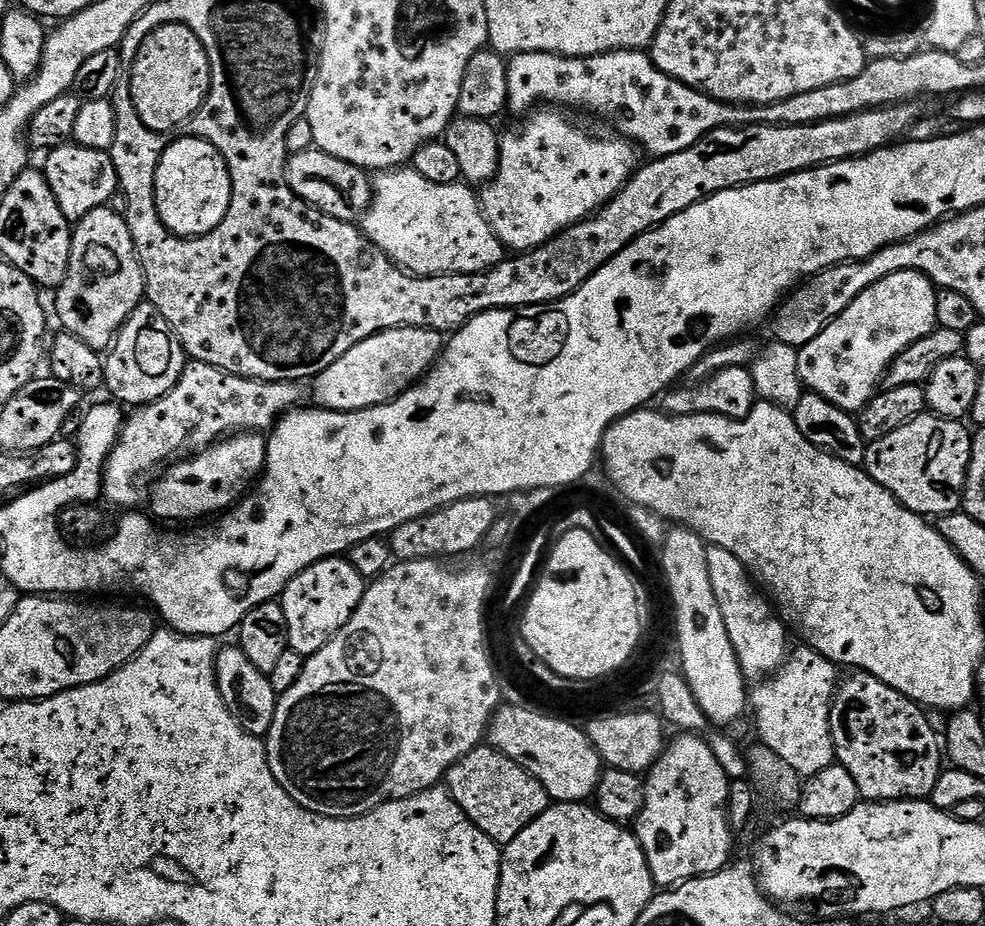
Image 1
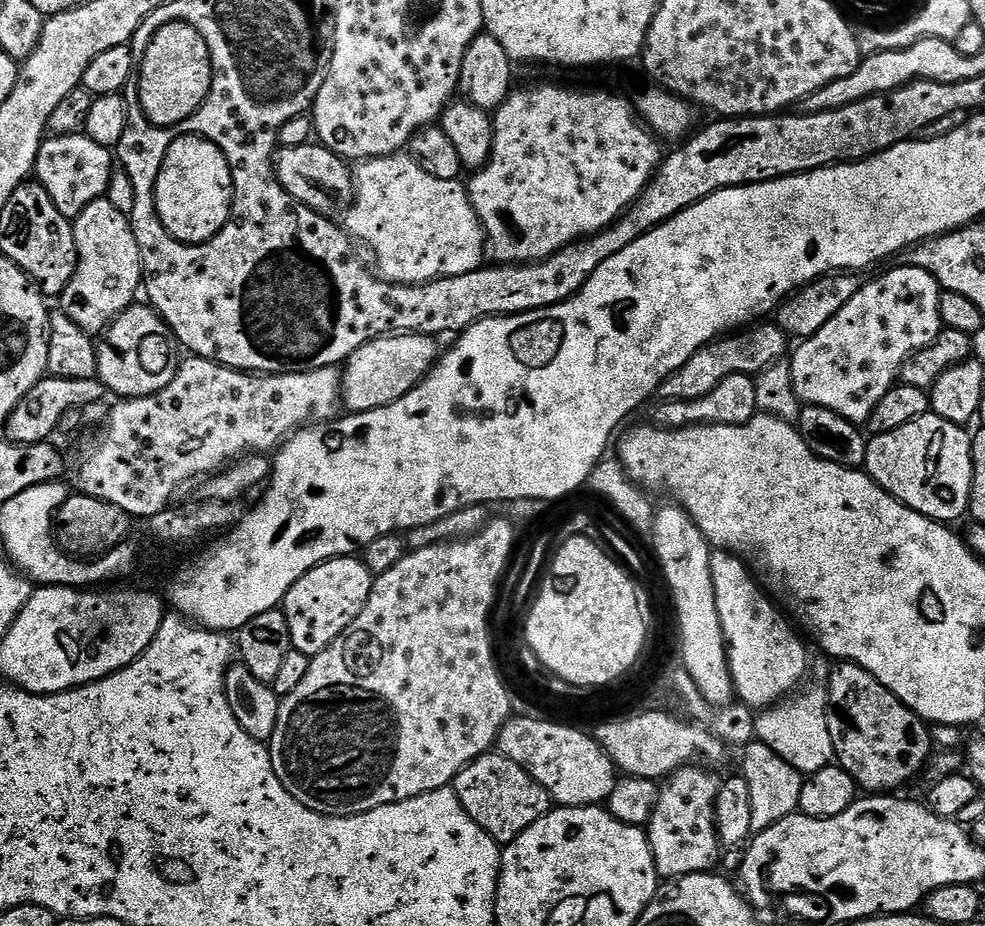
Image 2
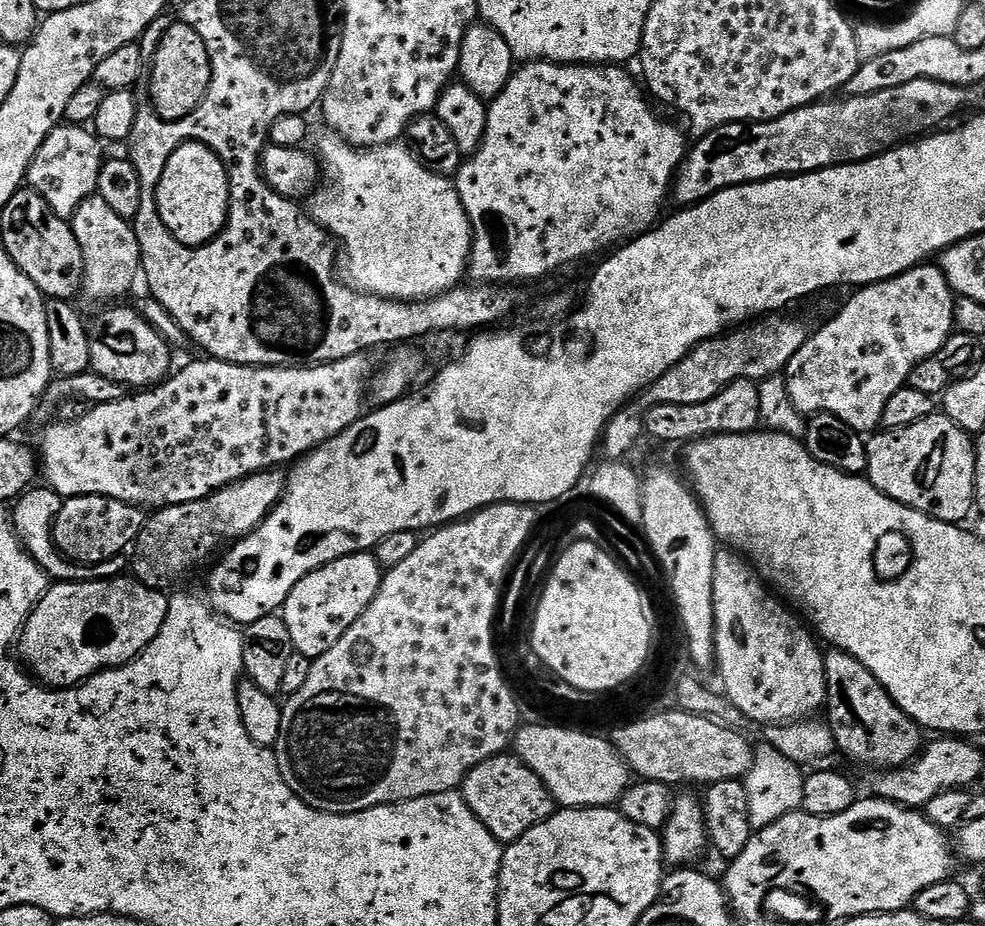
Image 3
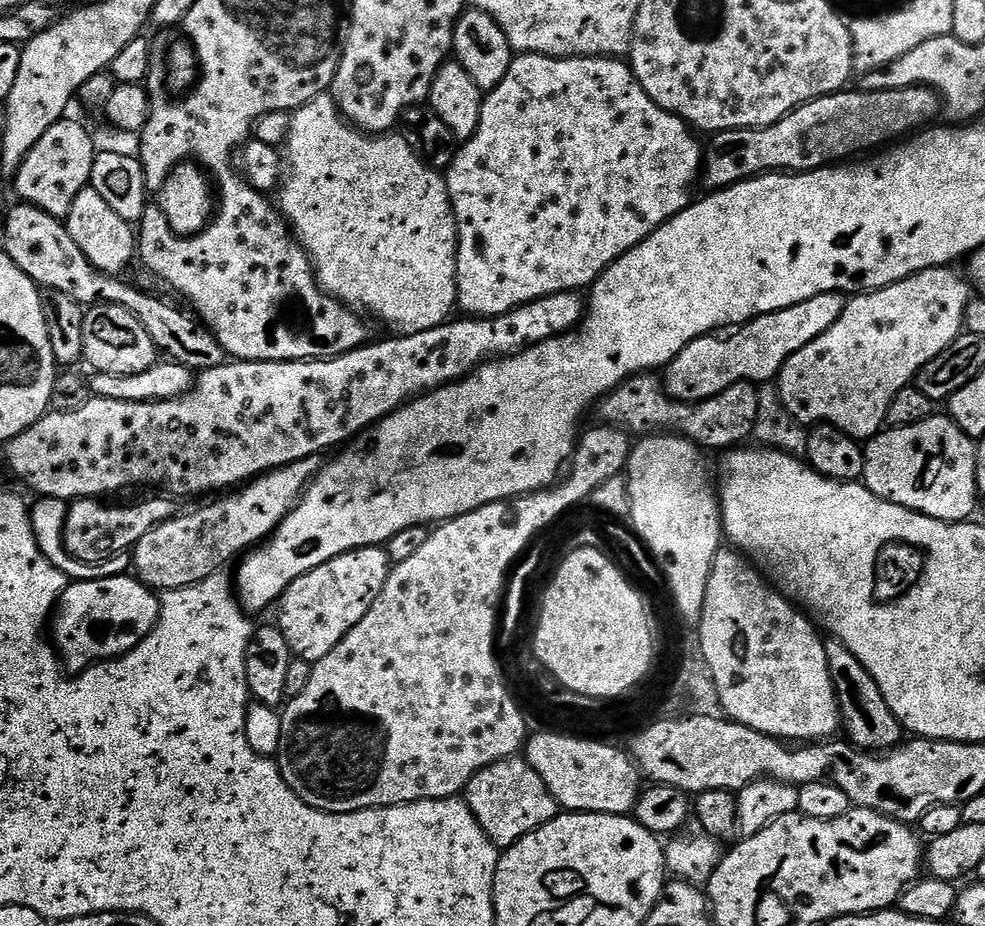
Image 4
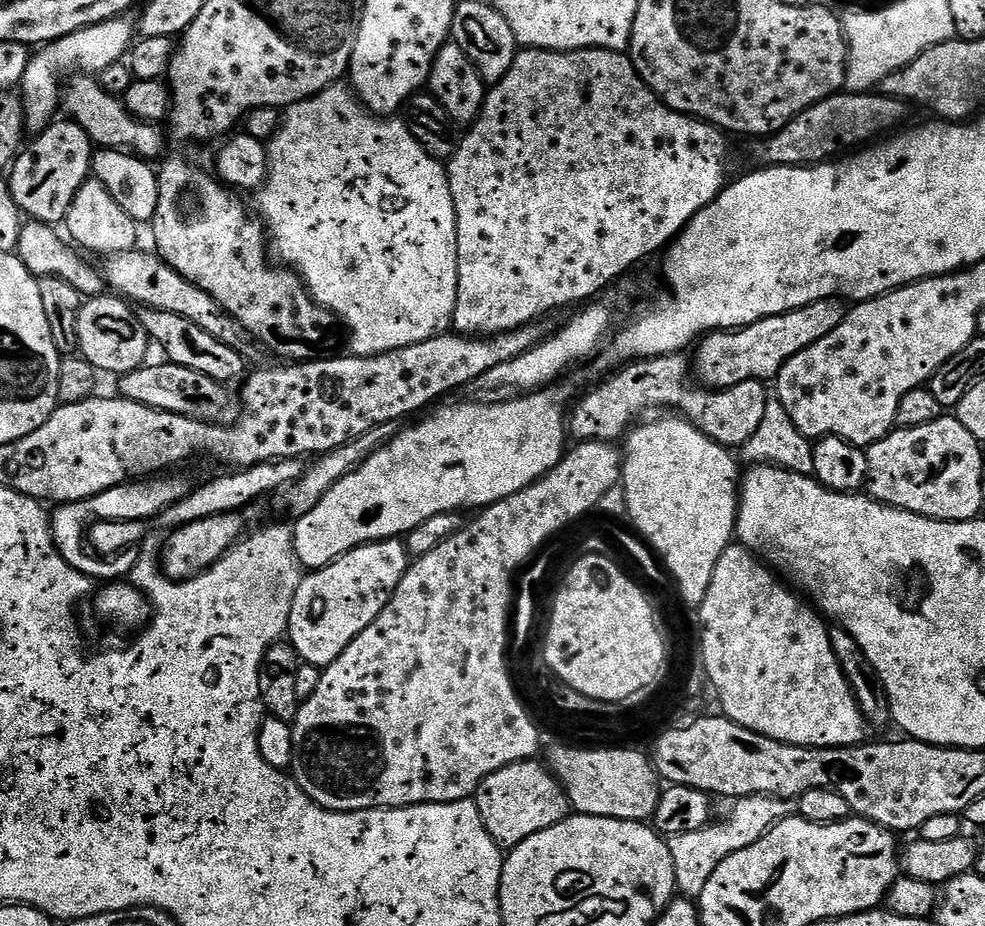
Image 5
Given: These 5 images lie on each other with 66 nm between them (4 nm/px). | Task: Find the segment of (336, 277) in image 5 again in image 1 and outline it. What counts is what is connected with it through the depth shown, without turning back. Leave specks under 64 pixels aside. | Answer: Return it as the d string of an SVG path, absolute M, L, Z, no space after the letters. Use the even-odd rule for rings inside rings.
M410 166L381 172L375 177L372 205L362 217L362 231L367 239L392 259L397 268L420 278L447 276L454 272L467 276L471 272L486 272L489 268L496 267L506 256L504 245L500 243L480 209L477 193L467 183L438 186L438 182L429 182Z

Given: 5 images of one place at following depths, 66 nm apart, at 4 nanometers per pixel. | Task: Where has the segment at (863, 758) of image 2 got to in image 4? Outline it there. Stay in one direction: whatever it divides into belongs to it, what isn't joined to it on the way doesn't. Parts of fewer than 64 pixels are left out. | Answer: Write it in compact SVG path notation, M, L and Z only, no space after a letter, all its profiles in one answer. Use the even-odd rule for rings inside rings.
M825 639L824 649L826 662L830 666L830 678L840 702L842 728L845 733L848 731L847 739L857 748L869 752L882 752L896 747L901 743L902 729L890 706L886 706L886 698L882 698L878 682L874 682L866 666L862 666L862 662L858 662L858 658L854 658L854 654L850 654L846 646L842 646L842 642Z

